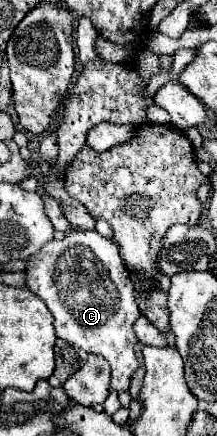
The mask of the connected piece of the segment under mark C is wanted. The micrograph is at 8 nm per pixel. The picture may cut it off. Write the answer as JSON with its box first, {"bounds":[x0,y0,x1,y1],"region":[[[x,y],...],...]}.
{"bounds":[26,229,140,391],"region":[[[96,229],[92,231],[74,231],[66,235],[62,241],[48,241],[34,257],[28,257],[26,261],[26,285],[44,299],[48,305],[50,313],[54,315],[54,327],[56,335],[86,353],[102,355],[110,367],[112,367],[112,379],[110,387],[116,391],[128,391],[130,381],[134,371],[140,367],[136,355],[134,355],[134,345],[136,345],[136,335],[134,335],[134,321],[140,317],[140,309],[136,305],[134,297],[134,287],[130,283],[126,265],[122,265],[122,257],[118,253],[118,245],[114,245],[112,239],[102,237]]]}

